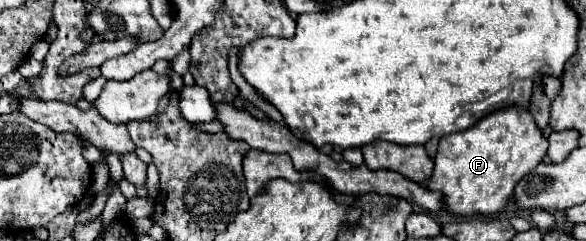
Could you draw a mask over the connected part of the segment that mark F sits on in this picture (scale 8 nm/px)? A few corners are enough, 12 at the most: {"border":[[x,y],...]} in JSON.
{"border":[[530,109],[440,139],[428,187],[490,215],[542,163]]}

